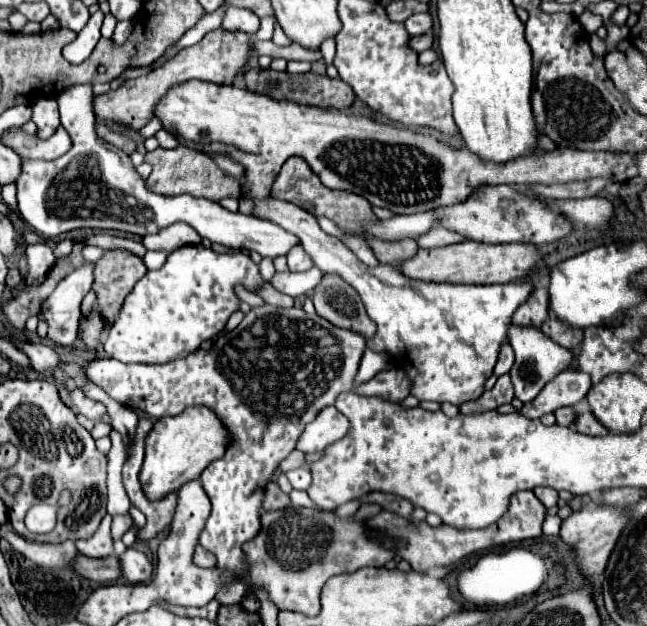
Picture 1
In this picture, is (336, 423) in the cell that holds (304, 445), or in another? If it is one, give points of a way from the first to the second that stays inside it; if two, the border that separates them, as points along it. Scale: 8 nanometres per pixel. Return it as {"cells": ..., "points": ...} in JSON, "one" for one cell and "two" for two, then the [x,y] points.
{"cells":"one","points":[[313,434]]}

